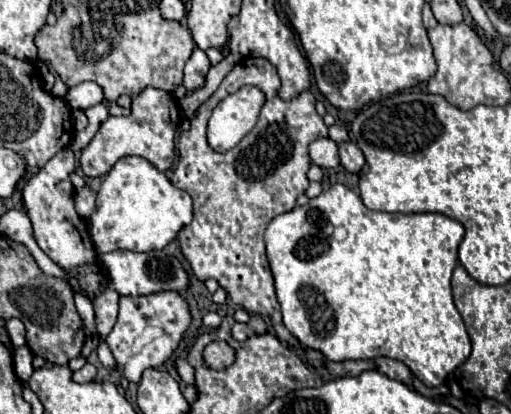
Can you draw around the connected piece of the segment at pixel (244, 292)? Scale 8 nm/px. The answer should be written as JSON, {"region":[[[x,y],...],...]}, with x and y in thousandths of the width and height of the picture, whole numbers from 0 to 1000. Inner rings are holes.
{"region":[[[483,140],[483,145],[472,145],[468,155],[460,155],[456,169],[432,198],[432,208],[421,217],[421,227],[401,251],[393,251],[393,261],[386,266],[386,280],[374,290],[374,314],[350,324],[350,353],[346,353],[350,357],[350,396],[342,401],[342,415],[339,415],[339,444],[346,454],[370,464],[370,473],[378,478],[378,531],[346,570],[354,604],[358,604],[358,618],[374,638],[378,662],[389,676],[421,671],[429,681],[429,691],[436,691],[444,700],[456,734],[476,739],[487,758],[507,758],[507,763],[526,768],[534,778],[542,816],[550,826],[562,826],[566,797],[558,792],[558,783],[550,773],[550,744],[546,744],[546,729],[538,715],[534,662],[530,662],[523,609],[519,609],[515,560],[538,522],[573,507],[581,473],[601,459],[601,449],[605,449],[601,411],[609,396],[601,357],[613,338],[640,329],[640,304],[636,304],[632,285],[616,271],[616,232],[609,222],[597,217],[577,237],[550,242],[546,213],[550,213],[546,179],[526,145]],[[472,208],[499,208],[519,227],[519,251],[515,251],[515,266],[507,275],[507,295],[468,343],[468,353],[444,362],[440,372],[421,367],[409,353],[405,319],[401,319],[409,280],[413,280],[417,261],[444,227],[464,222]]]}

